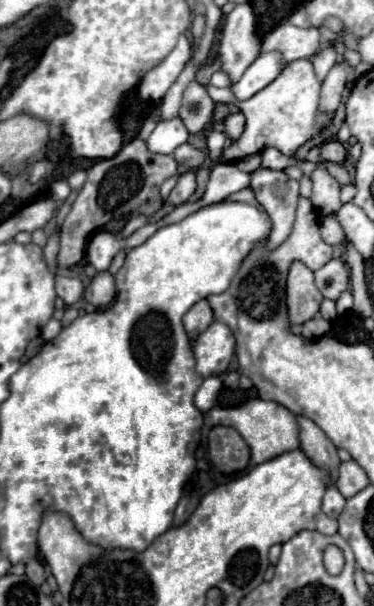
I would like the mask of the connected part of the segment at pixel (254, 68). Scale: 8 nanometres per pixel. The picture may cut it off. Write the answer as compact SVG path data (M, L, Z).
M277 52L261 54L261 56L245 70L245 74L241 76L241 80L231 86L231 92L233 92L235 100L239 100L239 102L249 100L249 98L255 96L259 90L263 90L269 82L273 82L273 80L279 76L279 72L281 72L279 60L281 60L281 56L279 56Z

